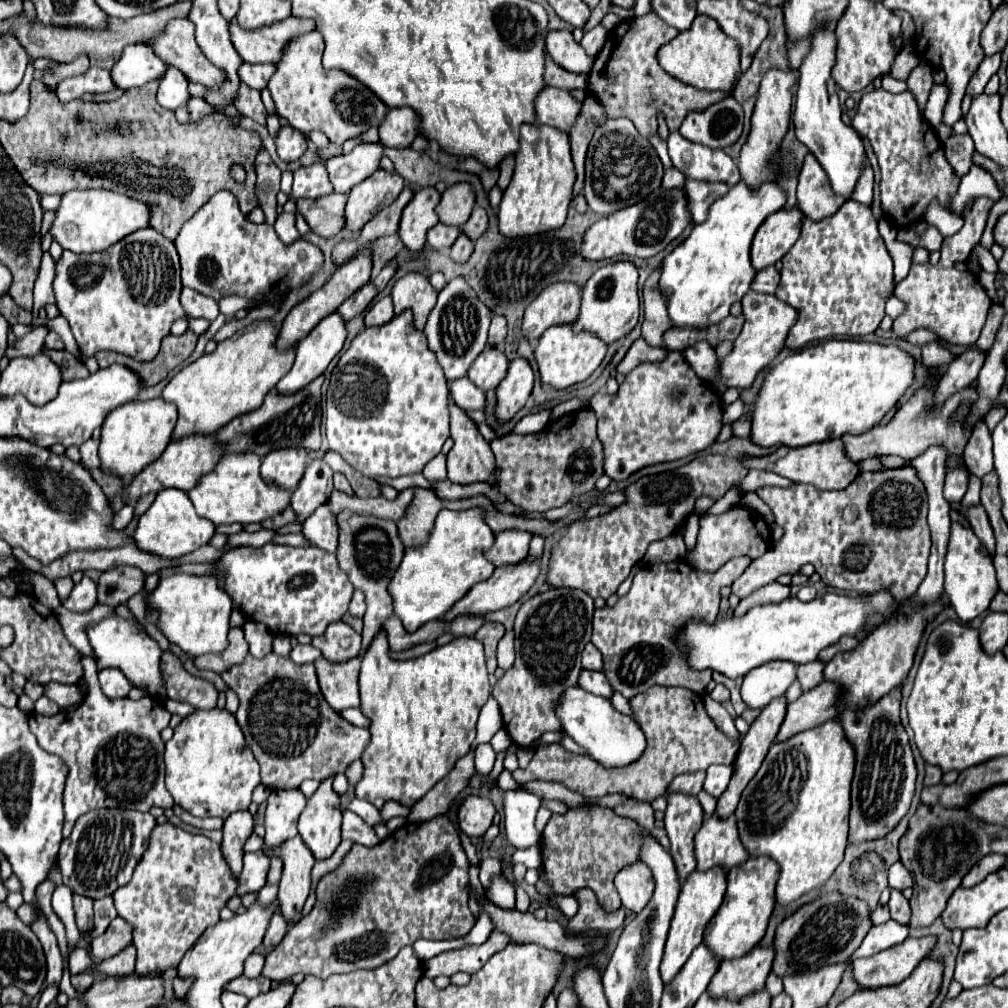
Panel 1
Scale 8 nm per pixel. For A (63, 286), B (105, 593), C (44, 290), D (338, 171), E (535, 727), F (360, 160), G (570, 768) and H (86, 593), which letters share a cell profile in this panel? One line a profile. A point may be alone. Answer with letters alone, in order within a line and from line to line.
A
B
C
D F
E
G
H

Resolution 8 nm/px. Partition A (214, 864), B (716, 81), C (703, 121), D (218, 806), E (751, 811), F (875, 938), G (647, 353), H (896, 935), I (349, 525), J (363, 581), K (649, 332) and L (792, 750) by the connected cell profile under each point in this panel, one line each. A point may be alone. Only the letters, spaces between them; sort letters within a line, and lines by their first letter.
A
B
C
D
E L
F H
G
I J
K

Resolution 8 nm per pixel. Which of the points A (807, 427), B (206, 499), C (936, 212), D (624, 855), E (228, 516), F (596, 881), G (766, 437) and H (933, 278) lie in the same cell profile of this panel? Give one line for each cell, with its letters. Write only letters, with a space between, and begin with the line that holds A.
A G
B E
C
D F
H

